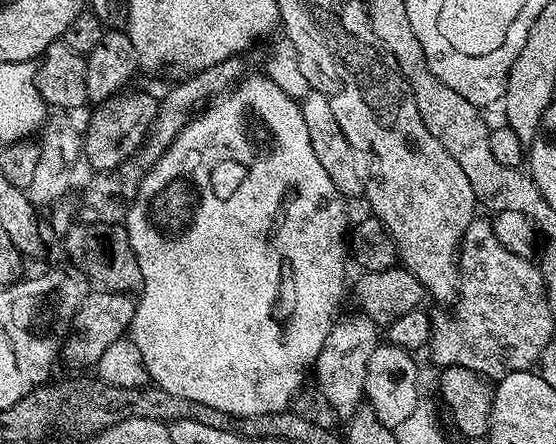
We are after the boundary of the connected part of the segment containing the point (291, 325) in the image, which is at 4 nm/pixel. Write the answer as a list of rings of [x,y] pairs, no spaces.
[[[267,73],[241,77],[231,89],[211,99],[199,113],[189,118],[163,154],[143,173],[144,179],[135,187],[122,225],[130,236],[134,256],[138,256],[138,268],[142,268],[144,284],[136,303],[130,337],[134,344],[138,344],[138,352],[142,352],[149,379],[159,389],[174,396],[206,404],[206,408],[218,408],[218,412],[230,412],[236,418],[266,416],[266,412],[289,409],[292,399],[305,385],[304,377],[307,374],[309,377],[315,367],[318,352],[322,352],[322,344],[326,344],[326,336],[337,321],[336,309],[344,298],[345,238],[350,226],[344,195],[334,188],[334,180],[326,176],[326,168],[322,168],[318,156],[314,156],[299,101],[286,96],[286,92],[278,88]]]

